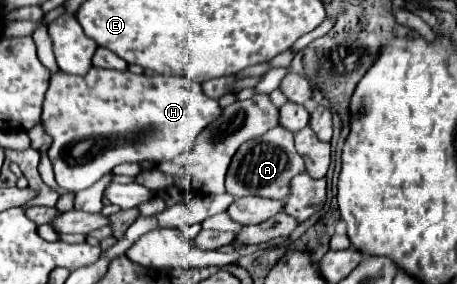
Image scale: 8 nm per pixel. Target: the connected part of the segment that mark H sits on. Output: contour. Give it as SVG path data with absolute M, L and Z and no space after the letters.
M92 67L86 75L78 77L78 75L68 75L68 73L62 73L58 71L56 75L52 75L52 81L50 81L50 87L46 91L46 99L44 99L44 105L42 105L42 123L46 127L46 131L52 135L52 145L48 149L48 155L50 155L50 161L52 161L52 167L54 167L54 177L56 177L56 183L58 187L66 189L66 191L72 191L72 193L78 193L82 189L88 189L92 187L102 175L110 173L118 163L124 163L124 161L132 161L132 163L138 163L138 161L154 161L154 163L162 163L162 161L172 161L174 157L178 157L180 153L188 153L194 145L194 137L210 123L214 121L214 117L218 117L220 113L220 105L210 99L208 95L204 95L202 91L202 85L200 83L192 83L188 81L186 77L164 77L164 75L134 75L130 71L114 71L114 69L98 69L98 67Z

